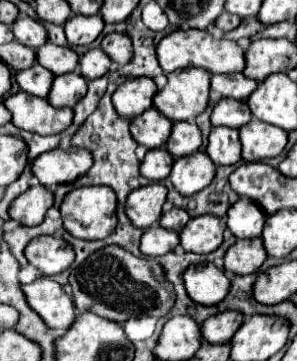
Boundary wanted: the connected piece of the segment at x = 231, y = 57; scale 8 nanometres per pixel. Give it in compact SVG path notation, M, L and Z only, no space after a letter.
M178 28L174 32L170 32L168 36L164 36L158 46L156 46L156 58L160 68L164 70L164 74L180 70L180 68L188 68L188 66L196 66L196 68L204 68L212 74L232 74L226 70L244 70L244 50L232 42L232 40L214 40L210 32L206 30L196 30L196 28Z

